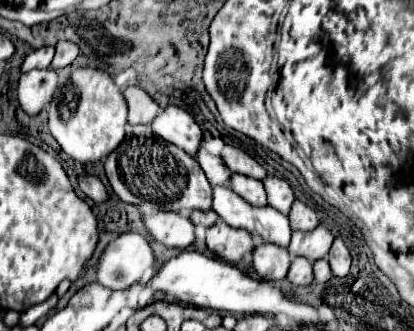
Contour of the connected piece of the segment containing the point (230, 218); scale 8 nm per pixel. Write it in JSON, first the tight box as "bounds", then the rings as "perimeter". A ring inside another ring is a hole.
{"bounds":[213,186,291,246],"perimeter":[[[229,186],[213,188],[213,210],[231,228],[247,230],[257,244],[271,242],[277,246],[289,246],[291,240],[289,218],[273,210],[271,206],[265,208],[249,206],[239,194],[233,194]]]}

